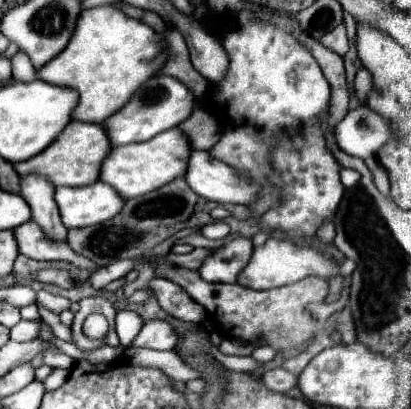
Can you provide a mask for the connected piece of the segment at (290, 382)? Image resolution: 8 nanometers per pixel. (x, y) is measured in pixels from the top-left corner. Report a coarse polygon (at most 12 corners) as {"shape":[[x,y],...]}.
{"shape":[[282,367],[268,369],[262,381],[268,389],[288,393],[298,385],[298,375]]}

